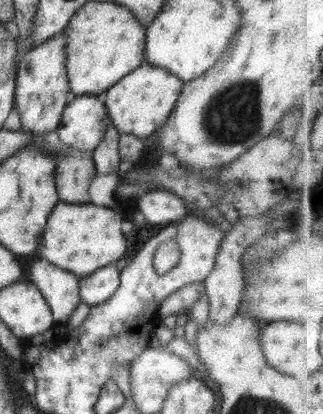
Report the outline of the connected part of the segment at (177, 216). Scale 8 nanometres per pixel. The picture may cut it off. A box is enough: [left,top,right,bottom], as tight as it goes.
[137,188,190,227]

